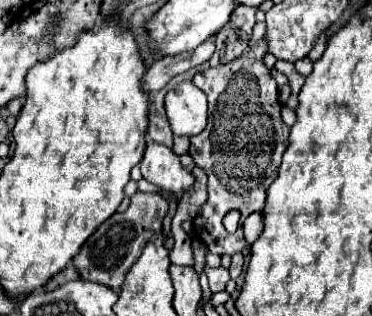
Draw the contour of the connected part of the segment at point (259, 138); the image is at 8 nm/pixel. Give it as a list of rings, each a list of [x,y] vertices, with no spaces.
[[[261,38],[255,50],[247,48],[241,58],[225,66],[203,70],[193,78],[193,84],[209,98],[207,128],[191,138],[189,148],[195,164],[201,166],[209,176],[209,198],[195,216],[193,226],[197,238],[203,240],[207,250],[217,256],[233,256],[235,252],[243,252],[247,246],[243,228],[239,226],[239,232],[227,234],[221,220],[227,210],[233,208],[241,212],[241,220],[245,220],[255,210],[263,210],[267,202],[267,190],[279,174],[281,158],[287,148],[289,126],[281,120],[277,82],[263,64],[265,54],[265,38]]]

